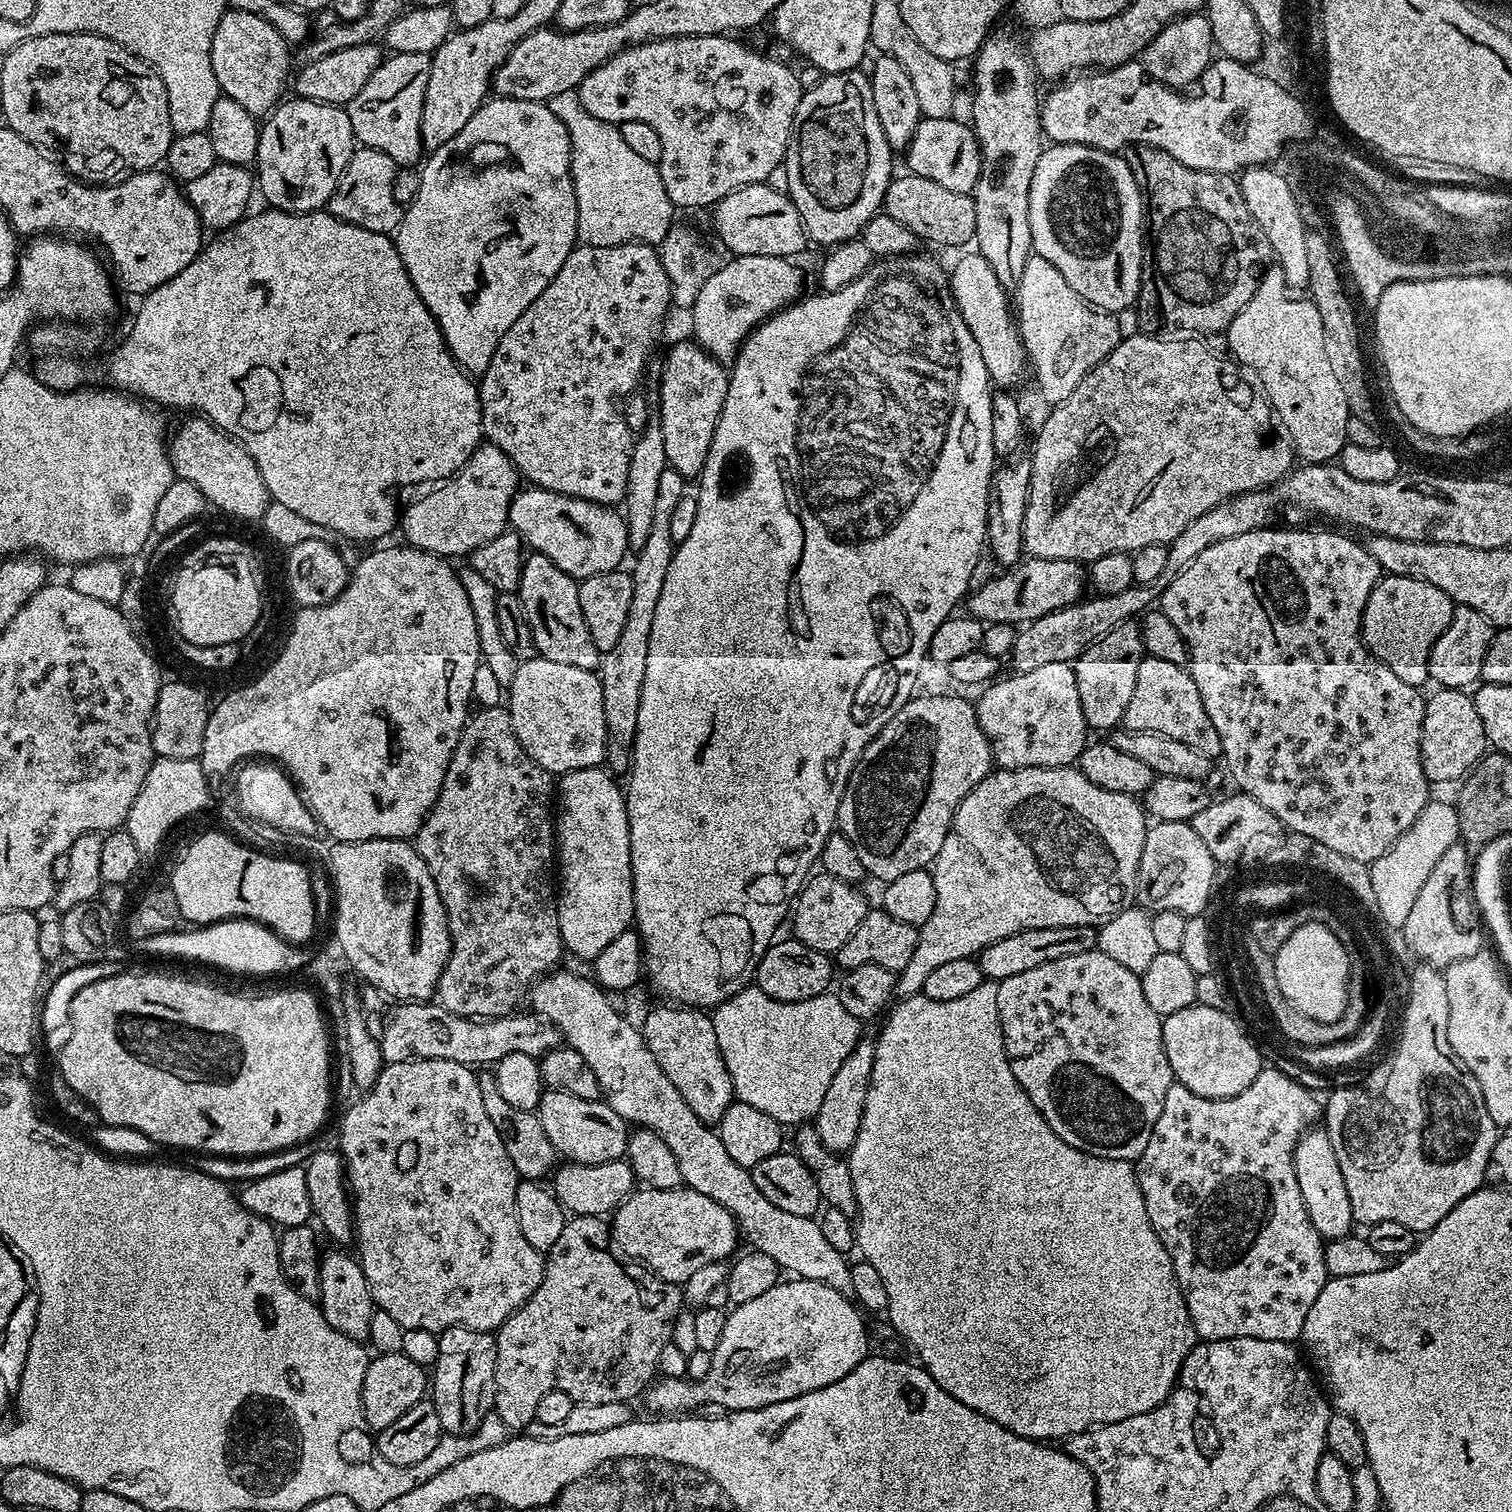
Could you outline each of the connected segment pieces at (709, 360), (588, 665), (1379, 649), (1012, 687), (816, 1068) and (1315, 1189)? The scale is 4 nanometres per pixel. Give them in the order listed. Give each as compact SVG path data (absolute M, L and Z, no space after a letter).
M688 340L674 345L664 360L664 369L660 372L658 423L666 446L668 467L686 478L696 478L703 472L710 454L710 442L722 414L730 372L699 344Z
M535 554L525 555L518 595L537 653L551 662L562 662L563 665L596 672L600 667L602 654L598 646L594 646L590 630L586 630L586 618L582 618L582 606L578 603L579 589L578 581L570 574L558 570L558 566L550 562L550 558Z
M1381 575L1380 581L1370 590L1370 598L1366 602L1366 610L1362 614L1360 634L1364 637L1364 645L1402 678L1410 686L1420 688L1429 683L1428 659L1434 642L1450 626L1452 600L1438 590L1438 586L1430 586L1420 578L1409 576Z
M1050 662L1047 666L1041 666L1036 670L1027 671L1025 673L1016 672L1011 674L1005 680L996 678L991 681L983 689L984 692L980 697L975 697L974 703L976 705L976 717L980 723L982 734L986 734L986 738L990 742L990 750L992 751L992 759L997 769L1001 768L1067 768L1075 765L1080 759L1082 750L1085 744L1090 740L1090 729L1086 718L1082 714L1082 702L1078 702L1078 682L1076 681L1076 669L1072 664L1066 662Z
M749 986L743 988L738 994L734 994L725 1004L719 1005L711 1013L711 1017L714 1022L714 1034L718 1034L718 1046L722 1050L722 1058L726 1062L726 1070L732 1079L735 1099L746 1106L754 1106L754 1110L762 1110L762 1114L770 1114L770 1118L774 1118L782 1126L789 1126L788 1124L800 1126L815 1117L818 1106L822 1106L822 1097L826 1095L826 1089L834 1079L834 1074L838 1074L838 1066L842 1062L846 1062L851 1048L859 1044L862 1039L862 1033L860 1033L862 1021L854 1018L854 1014L850 1014L850 1010L846 1010L846 1006L842 1006L839 995L833 994L831 991L823 992L822 995L814 998L806 998L806 1002L778 1002L774 998L762 994L760 988Z
M1309 1130L1300 1137L1292 1161L1298 1178L1298 1190L1302 1194L1306 1214L1310 1222L1314 1222L1314 1230L1318 1230L1325 1241L1337 1240L1349 1235L1354 1228L1350 1196L1346 1194L1346 1181L1342 1178L1342 1169L1338 1167L1338 1158L1334 1154L1334 1146L1330 1146L1327 1132L1315 1131Z

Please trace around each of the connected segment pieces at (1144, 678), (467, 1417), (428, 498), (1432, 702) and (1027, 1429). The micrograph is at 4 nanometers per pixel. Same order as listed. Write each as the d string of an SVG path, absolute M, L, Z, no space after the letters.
M1145 655L1140 661L1134 698L1130 698L1130 706L1126 706L1122 724L1129 732L1150 730L1166 734L1166 738L1178 738L1178 742L1186 742L1186 746L1194 746L1194 750L1207 756L1216 758L1221 755L1218 730L1214 730L1206 706L1202 706L1202 694L1198 694L1191 671L1174 662L1162 662L1162 658Z
M447 1328L436 1341L436 1363L430 1368L430 1399L438 1410L441 1429L458 1436L478 1430L496 1403L496 1337L491 1332L475 1332L469 1328Z
M482 442L476 447L474 454L470 454L470 458L453 476L449 476L439 486L428 490L433 490L433 492L418 497L405 512L403 509L398 520L399 527L402 532L404 528L404 536L408 539L405 541L411 547L421 548L445 558L453 558L452 556L467 557L478 546L486 546L486 542L494 542L494 538L498 538L509 527L510 502L516 497L521 484L522 477L510 462L510 458L506 458L506 454L502 454L502 450L498 450L498 446Z
M1440 688L1424 701L1424 721L1420 735L1422 770L1433 784L1459 781L1471 772L1489 747L1486 730L1482 730L1482 718L1474 710L1474 702L1467 691L1459 688Z
M981 990L974 994L966 994L954 1002L934 1002L923 994L917 994L903 997L899 1003L887 1013L887 1016L889 1015L888 1021L885 1022L880 1037L875 1037L876 1057L872 1071L872 1085L866 1094L864 1121L858 1130L858 1138L854 1142L851 1152L847 1153L846 1156L850 1178L854 1178L854 1198L858 1209L854 1217L856 1248L863 1260L870 1262L870 1266L874 1266L874 1270L878 1270L878 1275L886 1286L886 1298L888 1299L886 1319L892 1323L893 1330L902 1339L908 1340L909 1346L916 1351L917 1357L915 1356L915 1359L928 1369L930 1378L934 1378L934 1382L938 1382L938 1386L942 1386L942 1390L946 1390L946 1394L958 1398L958 1402L962 1402L962 1406L970 1406L970 1410L998 1422L998 1426L1002 1426L1019 1436L1025 1436L1028 1440L1056 1442L1056 1439L1059 1441L1061 1438L1085 1432L1088 1428L1095 1428L1098 1424L1122 1422L1122 1418L1130 1418L1134 1414L1146 1414L1150 1410L1154 1410L1170 1395L1172 1389L1177 1387L1180 1367L1183 1366L1188 1351L1197 1344L1198 1337L1192 1325L1190 1314L1186 1310L1186 1302L1176 1284L1176 1275L1174 1274L1174 1266L1170 1262L1170 1254L1166 1254L1166 1246L1162 1246L1158 1234L1154 1234L1154 1226L1150 1226L1150 1214L1146 1214L1146 1202L1142 1198L1142 1190L1138 1186L1133 1161L1098 1158L1094 1154L1086 1154L1082 1150L1062 1142L1062 1138L1058 1138L1058 1134L1054 1134L1054 1130L1050 1130L1046 1118L1042 1118L1042 1114L1034 1106L1034 1102L1030 1102L1026 1090L1022 1090L1018 1078L1014 1078L1014 1070L1010 1070L1010 1062L1004 1049L1002 1026L998 1018L998 1002L994 999L991 991Z

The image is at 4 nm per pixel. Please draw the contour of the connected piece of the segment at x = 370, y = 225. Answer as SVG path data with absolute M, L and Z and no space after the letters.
M357 147L334 194L328 199L327 211L342 222L362 226L362 230L395 233L402 215L402 204L396 201L396 172L398 166L392 161L390 154L382 154L382 150L373 148Z

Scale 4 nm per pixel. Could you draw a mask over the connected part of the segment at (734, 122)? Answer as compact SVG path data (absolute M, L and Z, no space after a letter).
M731 35L722 36L675 36L674 38L662 38L661 40L648 40L644 44L635 44L610 58L602 66L598 66L580 83L578 95L582 106L594 118L606 120L609 124L622 125L626 122L646 122L646 126L658 130L658 138L662 138L662 158L659 162L660 177L664 183L666 194L670 198L673 209L680 208L705 208L711 209L726 194L738 190L742 186L762 184L769 179L772 171L779 169L784 162L784 155L788 149L788 139L792 133L794 114L800 105L802 85L797 69L787 68L780 60L767 60L758 52L739 44L739 39Z

